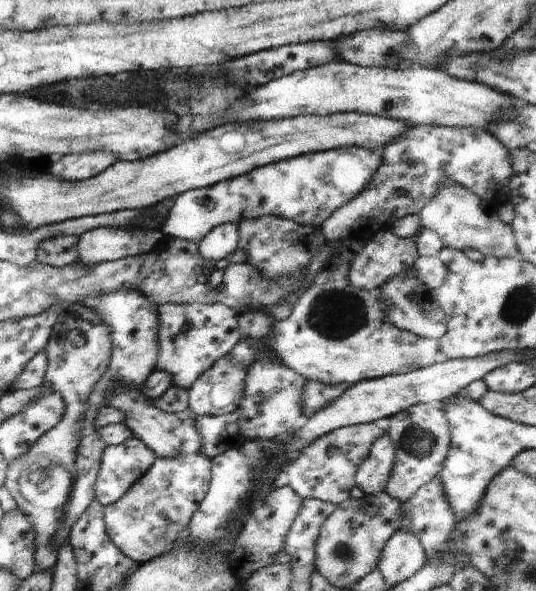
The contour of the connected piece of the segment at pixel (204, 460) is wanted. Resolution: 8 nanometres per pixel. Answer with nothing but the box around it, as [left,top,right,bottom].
[105,452,211,564]

